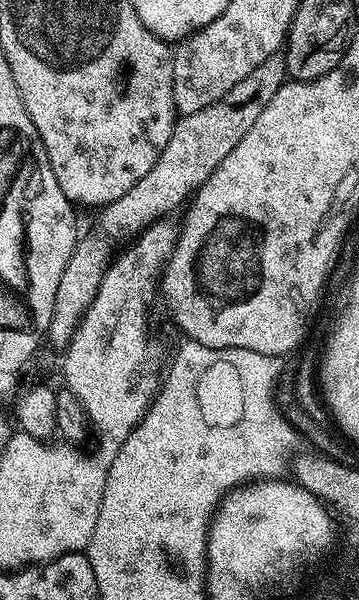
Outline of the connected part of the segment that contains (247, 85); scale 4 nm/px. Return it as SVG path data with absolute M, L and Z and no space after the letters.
M282 53L274 54L265 60L265 64L257 64L245 80L233 84L223 101L209 104L209 108L201 108L201 112L182 115L169 136L169 144L165 144L161 156L157 156L157 164L153 164L153 168L149 168L125 196L102 207L104 228L111 234L138 236L153 223L171 216L183 201L186 203L207 183L221 160L241 144L241 136L253 128L257 116L265 112L265 104L277 96L288 78L286 57Z

